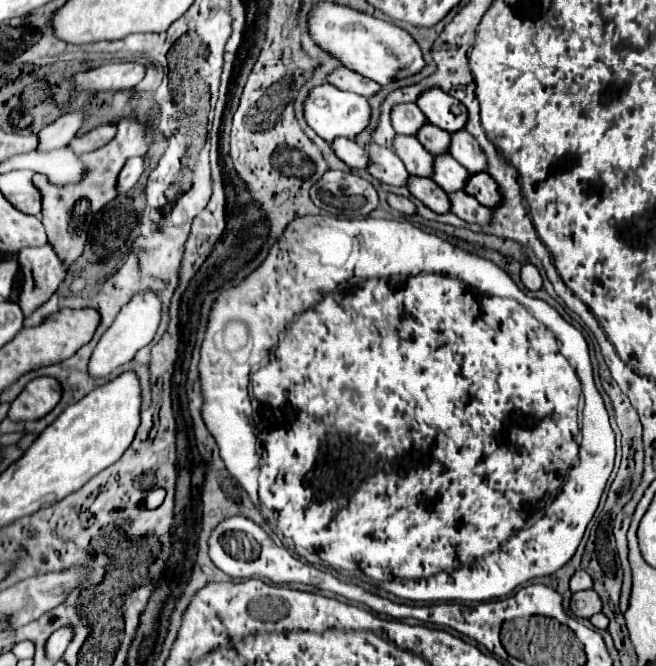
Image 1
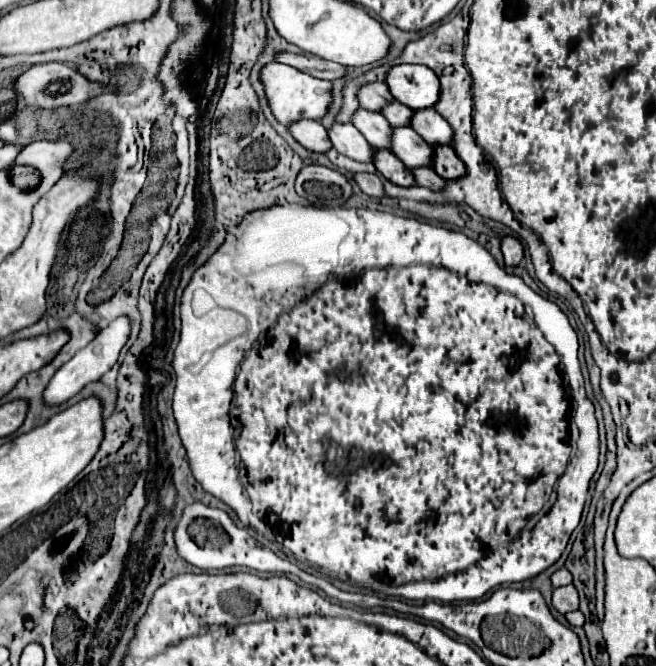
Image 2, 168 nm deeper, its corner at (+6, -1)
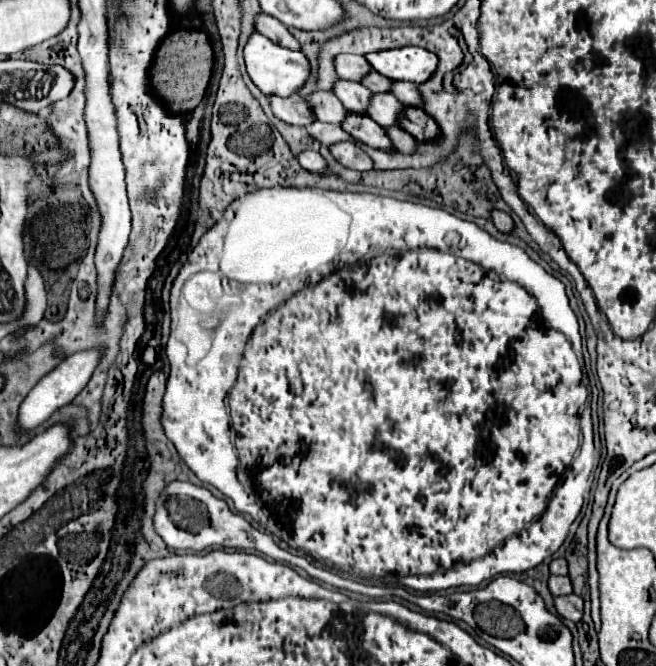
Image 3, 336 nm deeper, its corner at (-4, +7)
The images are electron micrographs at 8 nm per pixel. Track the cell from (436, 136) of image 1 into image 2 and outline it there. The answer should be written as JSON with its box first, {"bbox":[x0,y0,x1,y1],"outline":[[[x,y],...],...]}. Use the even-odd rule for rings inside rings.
{"bbox":[383,102,413,128],"outline":[[[393,102],[383,108],[383,116],[389,120],[393,128],[409,128],[413,120],[413,110],[405,108],[401,102]]]}

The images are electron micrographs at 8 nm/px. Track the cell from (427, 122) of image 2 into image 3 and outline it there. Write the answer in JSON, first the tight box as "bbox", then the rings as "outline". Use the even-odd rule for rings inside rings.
{"bbox":[391,80,421,108],"outline":[[[391,80],[391,94],[395,94],[403,106],[419,106],[421,108],[421,98],[419,90],[415,88],[413,82],[403,82],[403,80]]]}

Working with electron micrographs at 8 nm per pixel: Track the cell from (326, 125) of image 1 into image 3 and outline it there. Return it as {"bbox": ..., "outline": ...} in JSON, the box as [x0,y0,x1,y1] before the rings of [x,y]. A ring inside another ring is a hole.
{"bbox":[243,32,309,96],"outline":[[[253,32],[243,46],[243,58],[247,66],[247,74],[253,80],[253,84],[263,92],[263,94],[277,94],[277,96],[291,96],[307,78],[309,78],[309,62],[305,54],[289,48],[281,48],[279,44],[267,40],[263,34]]]}

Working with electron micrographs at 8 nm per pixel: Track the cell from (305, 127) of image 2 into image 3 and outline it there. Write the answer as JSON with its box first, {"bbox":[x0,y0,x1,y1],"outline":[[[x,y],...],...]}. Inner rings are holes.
{"bbox":[267,94,313,126],"outline":[[[293,94],[293,96],[287,96],[287,98],[281,98],[281,96],[267,96],[269,104],[271,104],[271,110],[273,114],[283,120],[283,122],[289,122],[289,124],[297,124],[297,126],[305,126],[311,122],[313,118],[313,112],[307,104],[305,98]]]}

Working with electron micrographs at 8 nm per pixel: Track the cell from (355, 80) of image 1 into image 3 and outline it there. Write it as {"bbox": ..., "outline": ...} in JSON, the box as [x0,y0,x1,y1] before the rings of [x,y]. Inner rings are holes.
{"bbox":[255,14,299,50],"outline":[[[269,14],[255,16],[255,30],[259,30],[269,40],[275,40],[275,44],[281,44],[281,46],[291,48],[291,50],[299,50],[299,42],[291,36],[291,32]]]}

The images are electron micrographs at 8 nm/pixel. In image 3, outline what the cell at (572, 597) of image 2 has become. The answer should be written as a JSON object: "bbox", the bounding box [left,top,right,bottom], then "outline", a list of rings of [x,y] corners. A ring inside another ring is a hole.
{"bbox":[547,576,573,596],"outline":[[[549,576],[547,586],[549,586],[549,592],[553,596],[561,596],[561,594],[571,594],[573,592],[569,576]]]}

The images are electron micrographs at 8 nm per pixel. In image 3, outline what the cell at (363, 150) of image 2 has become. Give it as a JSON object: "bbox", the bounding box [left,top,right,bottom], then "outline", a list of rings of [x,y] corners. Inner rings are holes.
{"bbox":[309,90,345,124],"outline":[[[317,90],[309,96],[309,104],[311,110],[315,114],[317,120],[321,122],[333,122],[333,124],[341,124],[345,118],[345,108],[343,104],[339,104],[339,98],[333,92],[325,92],[325,90]]]}

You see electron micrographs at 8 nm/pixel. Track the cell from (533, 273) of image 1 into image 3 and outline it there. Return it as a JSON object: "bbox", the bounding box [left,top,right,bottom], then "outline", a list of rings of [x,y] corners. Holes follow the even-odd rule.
{"bbox":[491,210,513,232],"outline":[[[491,210],[491,222],[495,224],[497,230],[501,232],[511,232],[513,230],[513,220],[509,214],[501,212],[501,210]]]}

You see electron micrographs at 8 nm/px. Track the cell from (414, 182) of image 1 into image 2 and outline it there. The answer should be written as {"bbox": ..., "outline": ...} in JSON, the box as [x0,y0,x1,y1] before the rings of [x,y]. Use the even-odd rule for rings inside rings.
{"bbox":[375,150,417,188],"outline":[[[375,150],[375,168],[393,184],[403,186],[403,188],[411,188],[417,186],[413,174],[409,168],[405,168],[405,164],[401,164],[401,160],[397,160],[397,156],[393,156],[387,150]]]}

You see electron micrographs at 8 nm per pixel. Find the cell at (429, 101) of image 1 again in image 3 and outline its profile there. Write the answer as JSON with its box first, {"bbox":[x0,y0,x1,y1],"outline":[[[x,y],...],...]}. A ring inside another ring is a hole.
{"bbox":[365,46,437,84],"outline":[[[403,46],[383,52],[371,52],[365,56],[373,70],[391,78],[421,84],[431,78],[437,66],[437,56],[419,46]]]}

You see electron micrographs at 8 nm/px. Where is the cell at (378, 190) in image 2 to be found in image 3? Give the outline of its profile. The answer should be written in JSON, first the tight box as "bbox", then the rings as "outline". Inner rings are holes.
{"bbox":[329,142,373,170],"outline":[[[355,142],[331,144],[329,146],[329,152],[331,152],[331,156],[337,162],[341,162],[347,168],[353,168],[353,170],[369,170],[369,168],[373,168],[371,158]]]}

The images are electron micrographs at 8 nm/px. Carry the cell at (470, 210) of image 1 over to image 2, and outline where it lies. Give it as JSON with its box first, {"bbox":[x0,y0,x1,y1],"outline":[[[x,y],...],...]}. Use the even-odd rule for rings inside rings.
{"bbox":[413,168,445,190],"outline":[[[419,168],[417,172],[413,170],[413,176],[415,176],[415,180],[417,180],[419,186],[425,186],[429,190],[441,190],[441,188],[445,188],[445,180],[435,170]]]}

